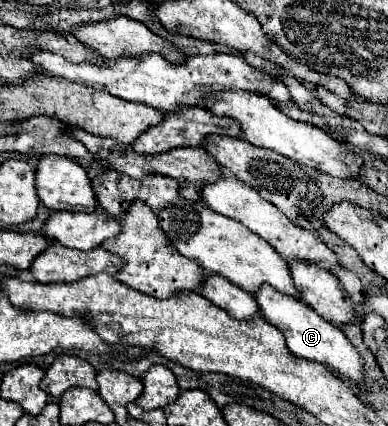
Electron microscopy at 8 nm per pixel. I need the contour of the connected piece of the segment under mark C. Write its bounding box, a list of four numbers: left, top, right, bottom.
[254,284,362,382]

